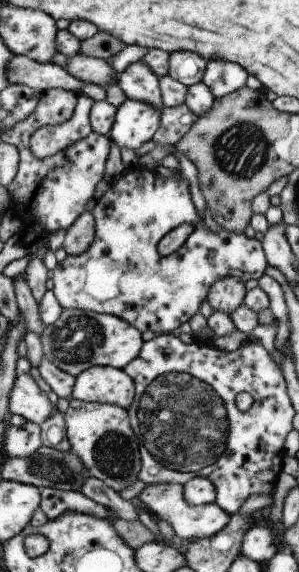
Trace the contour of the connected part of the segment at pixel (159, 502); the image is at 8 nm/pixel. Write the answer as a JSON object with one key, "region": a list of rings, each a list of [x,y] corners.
{"region":[[[155,484],[146,486],[136,499],[136,503],[143,505],[157,520],[164,520],[174,528],[177,541],[185,545],[196,539],[206,538],[220,532],[231,520],[231,515],[222,510],[216,502],[206,506],[190,506],[182,496],[181,484]]]}

